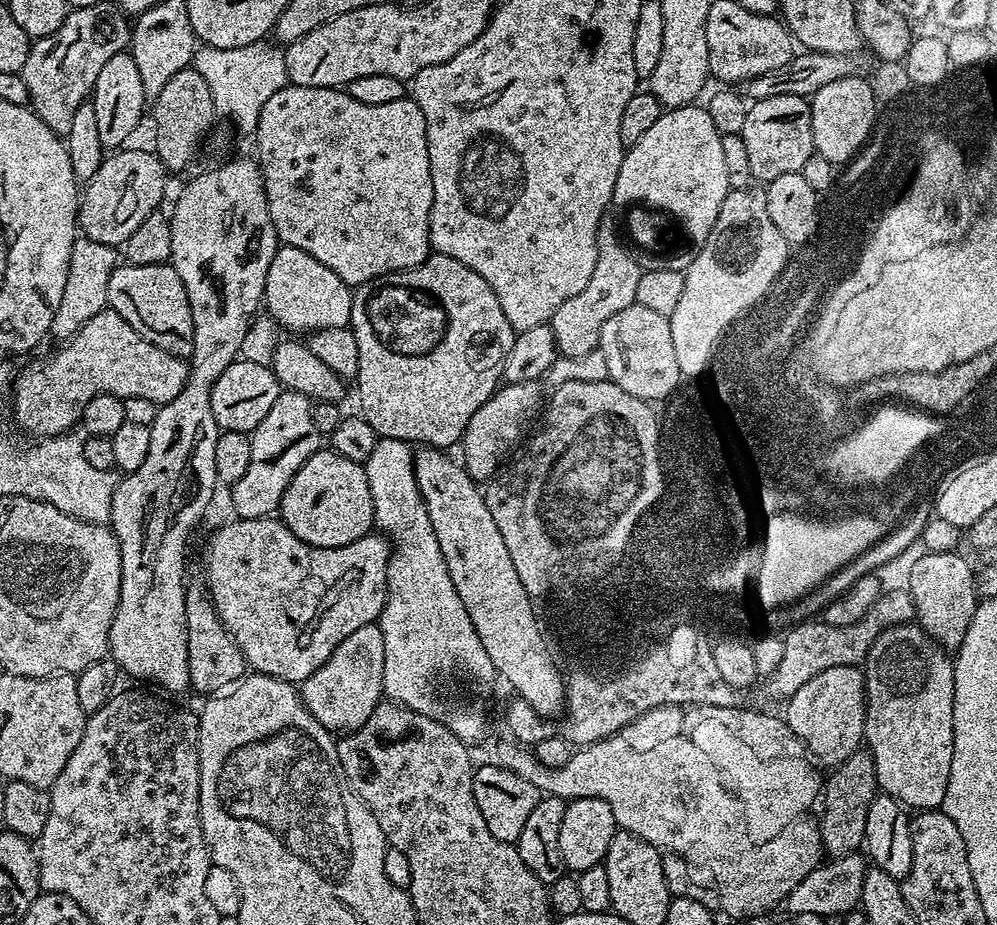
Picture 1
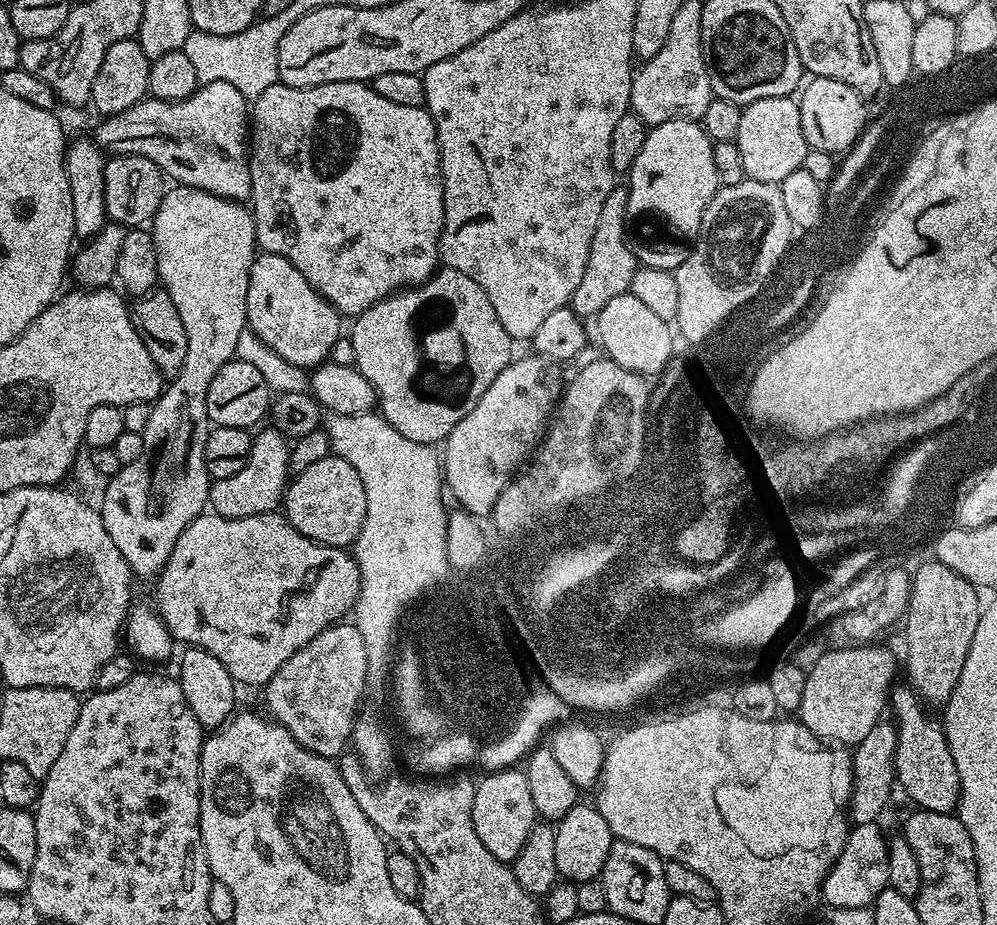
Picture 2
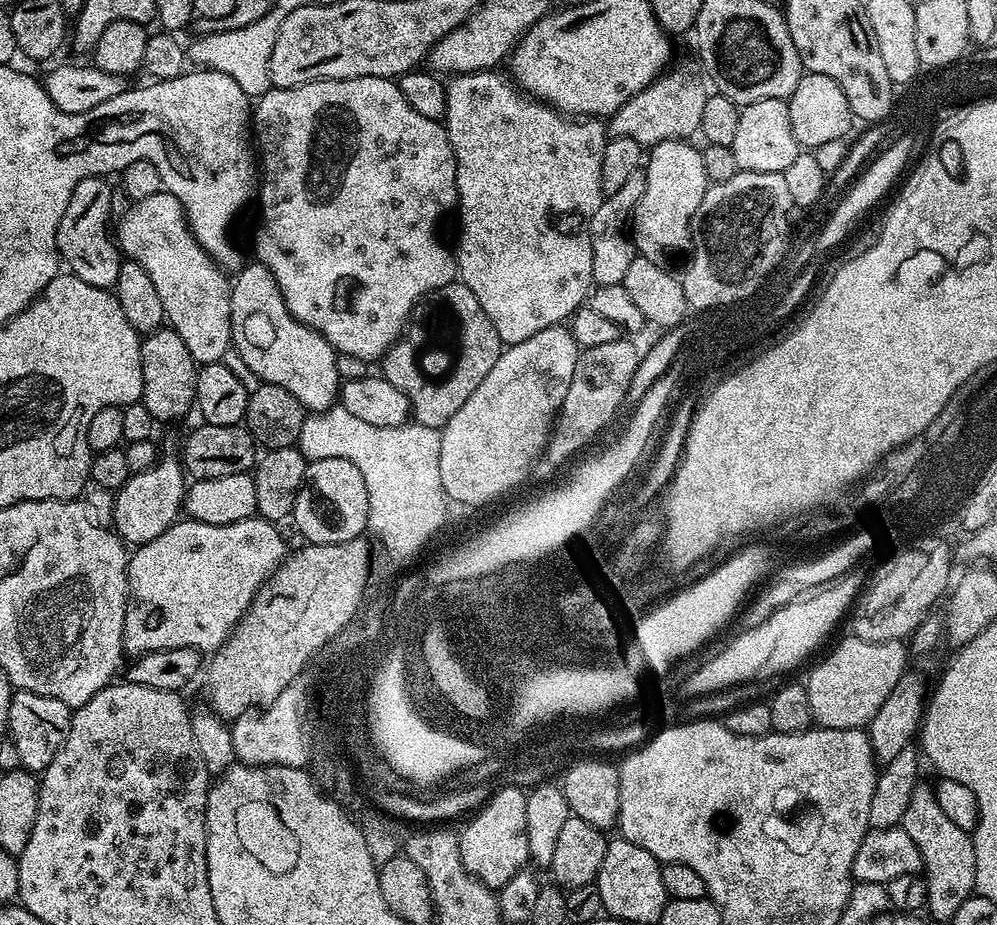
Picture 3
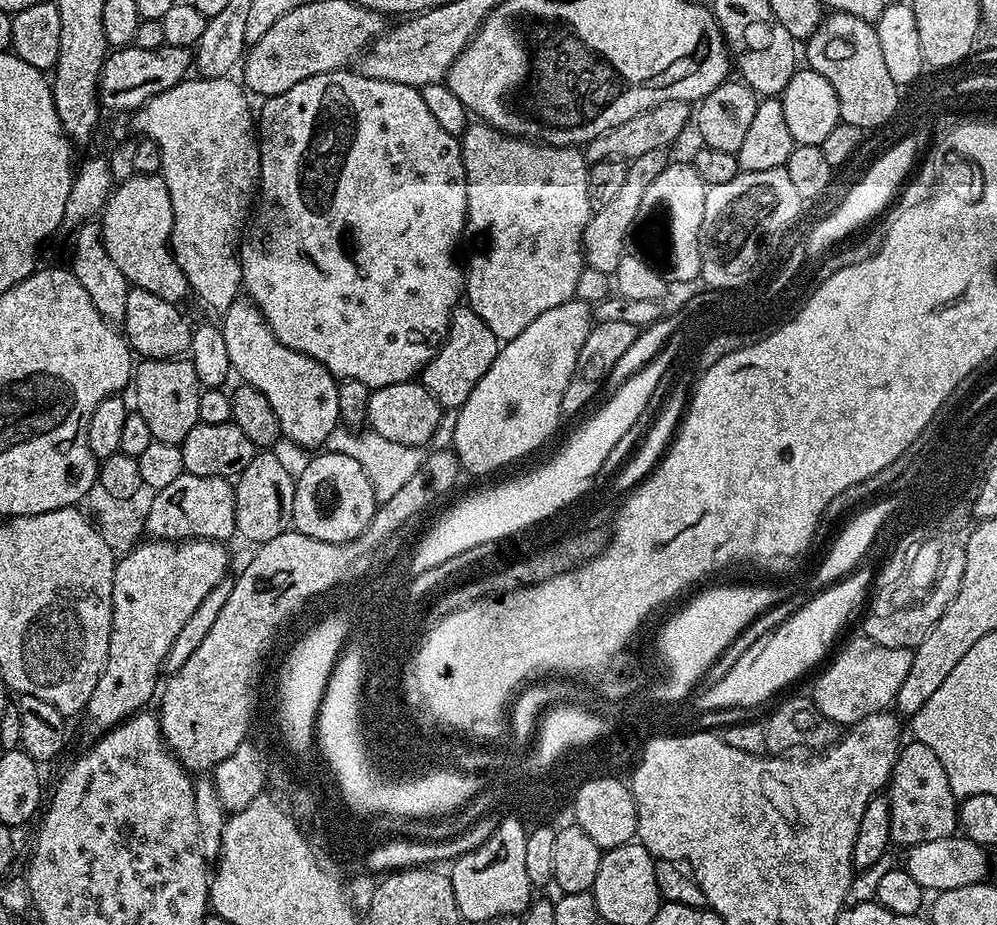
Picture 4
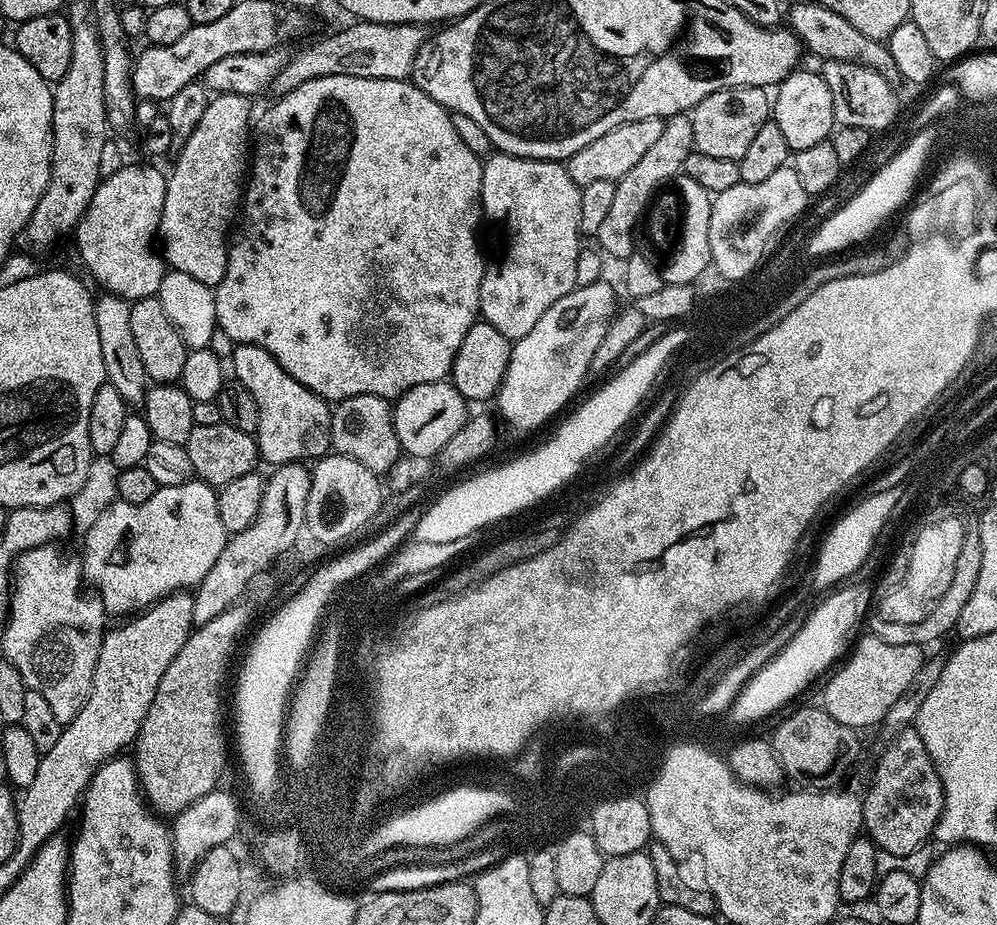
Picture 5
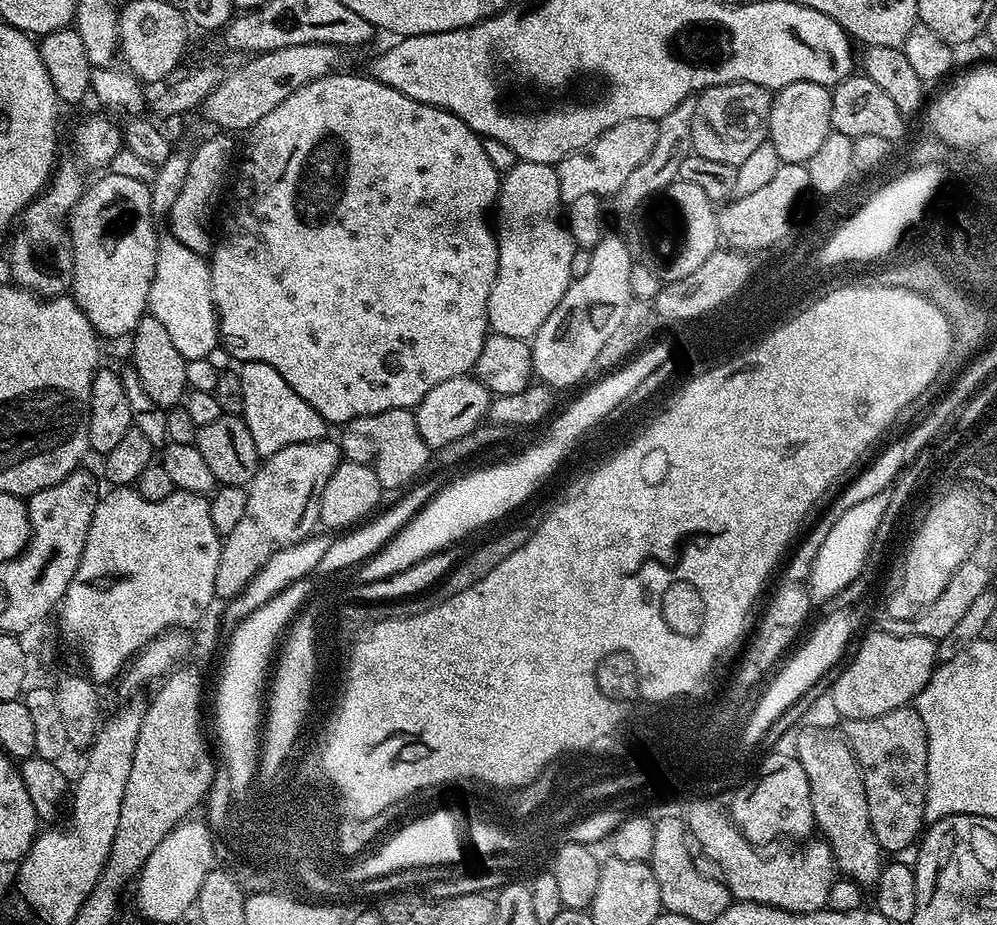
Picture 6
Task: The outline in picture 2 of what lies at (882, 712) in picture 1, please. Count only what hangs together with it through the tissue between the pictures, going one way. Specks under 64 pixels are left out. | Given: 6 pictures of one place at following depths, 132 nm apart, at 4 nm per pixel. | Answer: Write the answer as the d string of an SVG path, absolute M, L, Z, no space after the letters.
M910 686L893 687L890 693L890 712L893 712L896 726L896 783L899 791L904 791L913 800L917 809L934 810L938 814L955 813L960 807L960 783L958 766L954 766L954 754L946 742L943 723L936 720L931 711L921 704L916 691Z

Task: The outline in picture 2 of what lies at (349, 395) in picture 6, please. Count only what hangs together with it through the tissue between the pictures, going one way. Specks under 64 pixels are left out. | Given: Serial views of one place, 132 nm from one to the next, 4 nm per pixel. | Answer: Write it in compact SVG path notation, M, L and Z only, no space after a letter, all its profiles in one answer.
M359 80L330 82L313 88L291 88L277 82L270 90L262 90L250 104L250 182L252 194L250 211L256 227L256 243L263 251L286 258L308 279L321 299L333 305L344 318L361 316L380 301L423 284L440 264L440 235L444 225L444 187L440 173L440 151L434 118L427 108L398 106L382 98L372 89L371 83Z

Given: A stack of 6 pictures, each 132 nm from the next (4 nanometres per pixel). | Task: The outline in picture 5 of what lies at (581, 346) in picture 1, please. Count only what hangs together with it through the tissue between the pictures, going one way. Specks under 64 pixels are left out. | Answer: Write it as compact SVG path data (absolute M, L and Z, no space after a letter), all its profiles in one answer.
M681 114L667 117L662 126L662 135L654 141L650 151L634 167L626 170L626 174L622 174L620 180L616 181L610 211L607 212L602 226L598 226L594 237L599 251L605 257L611 258L613 256L617 262L623 262L633 255L632 235L635 234L636 228L638 232L638 225L641 223L642 217L647 213L653 196L669 180L673 180L673 178L683 173L686 158L693 150L694 126L692 125L691 115Z

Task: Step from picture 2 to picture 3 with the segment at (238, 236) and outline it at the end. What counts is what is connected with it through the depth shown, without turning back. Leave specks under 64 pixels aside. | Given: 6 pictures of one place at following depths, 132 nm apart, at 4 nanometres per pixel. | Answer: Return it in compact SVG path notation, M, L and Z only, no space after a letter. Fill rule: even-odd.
M163 190L150 194L150 198L142 198L130 203L128 212L124 216L119 217L118 224L120 229L115 229L114 236L118 241L118 247L125 257L134 262L138 262L138 266L142 266L142 270L146 270L146 274L150 274L150 282L154 282L154 290L158 290L158 298L162 298L162 306L164 307L164 315L167 323L176 331L186 342L186 350L190 350L190 354L196 359L197 365L218 364L225 359L224 355L230 352L232 348L232 311L230 310L230 300L232 298L232 286L230 283L229 273L223 271L219 264L212 260L209 252L205 252L203 246L196 241L192 234L192 229L188 226L188 218L184 215L184 207L182 202L178 202L178 198L174 198L174 194ZM161 455L154 468L132 473L115 493L116 505L112 508L111 523L116 535L128 546L139 546L158 538L158 534L181 519L185 491L186 473L177 457L175 460L172 456Z

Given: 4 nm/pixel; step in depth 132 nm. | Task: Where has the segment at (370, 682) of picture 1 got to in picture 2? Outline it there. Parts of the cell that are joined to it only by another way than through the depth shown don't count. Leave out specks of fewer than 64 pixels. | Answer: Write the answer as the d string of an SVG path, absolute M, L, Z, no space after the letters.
M337 622L318 633L310 643L302 646L302 650L298 650L284 662L282 670L278 670L278 674L274 674L274 678L270 678L270 682L263 685L262 692L264 704L268 707L267 715L286 730L290 730L292 737L302 747L319 756L339 757L349 747L352 726L358 719L358 709L362 704L360 695L366 692L367 683L368 663L362 634L358 634L355 623Z

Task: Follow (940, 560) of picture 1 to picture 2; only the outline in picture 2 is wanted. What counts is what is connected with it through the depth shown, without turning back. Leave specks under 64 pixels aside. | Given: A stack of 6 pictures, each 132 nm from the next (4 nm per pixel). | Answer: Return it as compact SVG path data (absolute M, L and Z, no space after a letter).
M934 558L918 565L916 572L914 568L911 577L908 615L902 621L902 668L908 671L907 683L916 691L921 704L940 710L950 702L950 694L954 694L954 686L958 686L962 666L966 666L966 654L970 654L970 642L974 642L974 630L978 630L980 621L981 593L975 584L966 582L962 574L950 570L950 566L942 566L942 562Z

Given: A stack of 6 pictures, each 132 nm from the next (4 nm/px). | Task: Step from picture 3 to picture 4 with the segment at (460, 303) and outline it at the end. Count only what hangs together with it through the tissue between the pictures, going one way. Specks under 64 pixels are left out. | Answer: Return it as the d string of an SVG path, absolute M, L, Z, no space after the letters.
M457 306L452 311L452 321L448 324L448 337L436 352L434 359L420 373L419 383L440 403L441 409L459 410L466 398L470 398L474 386L478 386L482 374L490 370L501 347L502 342L496 337L494 330L490 330L490 326L486 326L486 322L478 318L473 308Z

